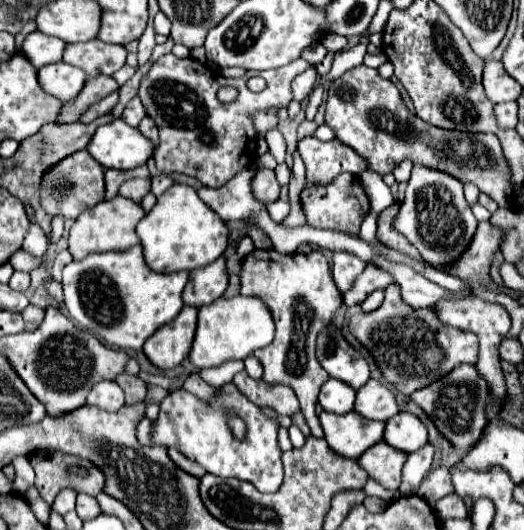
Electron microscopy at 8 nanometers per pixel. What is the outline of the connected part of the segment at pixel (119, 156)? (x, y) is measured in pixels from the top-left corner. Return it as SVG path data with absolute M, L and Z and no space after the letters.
M115 119L97 129L87 151L107 169L135 169L149 161L153 143L139 129L129 127L123 119Z

